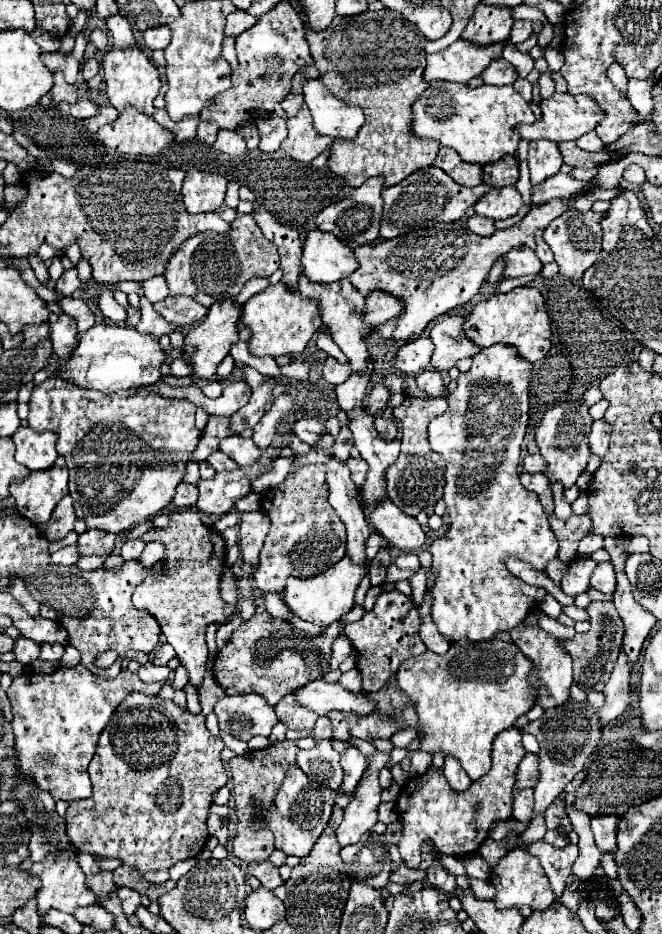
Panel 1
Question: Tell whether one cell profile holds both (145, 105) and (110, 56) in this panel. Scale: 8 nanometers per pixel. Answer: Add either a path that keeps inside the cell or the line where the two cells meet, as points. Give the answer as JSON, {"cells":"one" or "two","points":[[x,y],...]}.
{"cells":"one","points":[[114,56]]}

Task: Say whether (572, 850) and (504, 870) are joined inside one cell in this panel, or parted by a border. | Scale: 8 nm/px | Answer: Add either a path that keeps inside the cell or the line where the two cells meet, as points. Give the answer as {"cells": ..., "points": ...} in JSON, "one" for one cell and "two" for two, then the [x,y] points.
{"cells":"two","points":[[527,850],[530,854],[533,854],[535,857],[537,857],[537,859],[540,859],[541,865],[549,879],[552,891],[556,895],[557,901]]}

